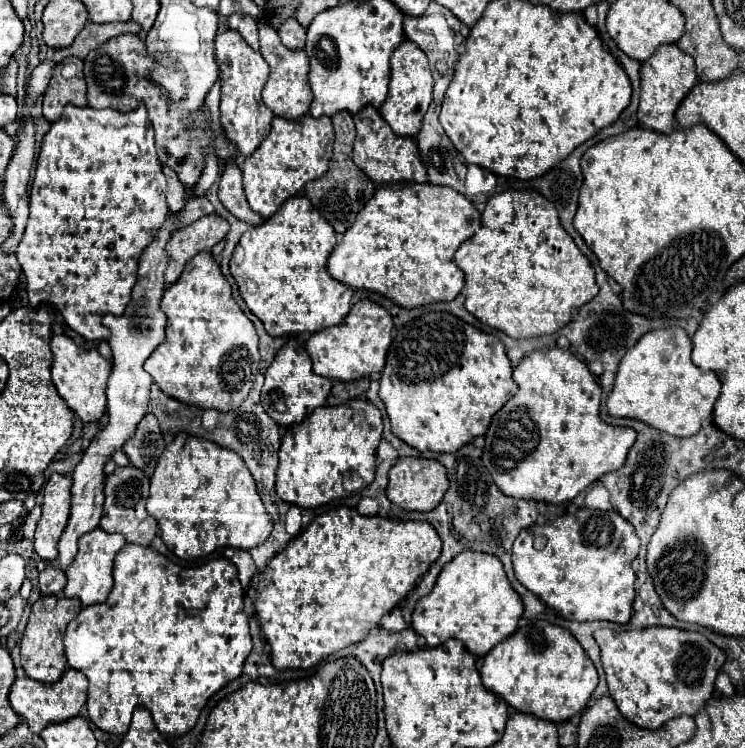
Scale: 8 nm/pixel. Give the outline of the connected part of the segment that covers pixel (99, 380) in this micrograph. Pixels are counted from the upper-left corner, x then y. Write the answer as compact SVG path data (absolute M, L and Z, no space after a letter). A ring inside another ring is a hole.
M56 335L52 337L52 381L60 393L60 397L68 403L68 407L78 415L82 423L98 423L106 411L106 379L112 371L112 363L104 359L98 349L88 351L78 347L70 337Z

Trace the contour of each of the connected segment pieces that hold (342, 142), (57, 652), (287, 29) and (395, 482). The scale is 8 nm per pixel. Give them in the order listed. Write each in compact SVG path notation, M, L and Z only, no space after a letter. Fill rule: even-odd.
M346 111L336 113L332 117L332 123L334 123L336 137L334 137L334 155L330 159L330 169L320 179L308 181L304 185L304 193L308 195L312 205L322 213L322 217L334 227L336 233L346 233L346 229L354 223L356 215L362 211L366 201L374 195L376 185L362 171L358 171L358 167L352 161L352 141L356 135L352 115Z
M42 595L34 605L30 613L30 621L24 631L24 639L20 645L20 655L22 655L22 667L30 679L42 681L42 683L56 683L62 673L66 671L66 659L62 651L62 639L66 625L80 613L82 603L78 597L60 597L60 595Z
M294 17L286 19L282 23L282 27L278 29L278 35L282 39L282 43L288 47L288 49L304 49L304 43L306 43L306 29L302 29Z
M402 457L398 463L390 469L388 473L388 487L386 487L386 497L402 507L404 511L432 511L444 497L448 489L448 477L446 469L438 461L430 459L420 459L420 457Z

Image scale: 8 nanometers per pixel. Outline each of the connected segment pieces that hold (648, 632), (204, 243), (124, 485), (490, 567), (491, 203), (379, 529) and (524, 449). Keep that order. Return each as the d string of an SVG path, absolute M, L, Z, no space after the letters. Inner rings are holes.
M648 627L634 631L612 631L598 629L594 639L600 647L600 659L606 673L608 693L616 701L620 713L644 729L658 729L666 721L676 719L680 715L694 717L714 695L714 681L718 671L722 669L726 655L718 647L714 647L702 633L682 631L670 627Z
M206 215L194 221L188 227L182 227L172 233L170 241L166 243L166 255L168 255L168 267L164 271L166 285L172 285L184 265L200 251L210 251L218 241L222 241L228 233L230 225L226 219L218 215Z
M118 467L112 475L106 477L106 487L104 487L104 515L100 519L100 529L108 533L120 533L126 537L128 543L136 545L150 545L152 539L156 537L158 525L156 519L146 513L146 499L148 499L148 477L142 475L136 467Z
M478 551L458 553L442 567L430 595L422 597L412 613L412 627L422 635L428 647L440 647L448 639L458 639L464 647L484 657L492 647L508 639L522 617L522 599L510 587L498 557Z
M510 189L488 199L482 213L480 231L458 247L454 261L464 271L466 279L464 307L480 323L498 329L512 339L528 339L556 333L570 323L576 309L580 309L598 293L590 261L580 253L572 237L562 229L556 207L536 191Z
M336 507L332 513L316 517L308 529L288 543L286 551L268 563L266 571L258 573L250 589L256 619L272 647L272 665L280 671L310 669L332 653L364 641L370 629L416 587L430 563L438 559L440 547L442 541L438 539L438 533L422 521L392 521L378 515L364 517L348 507Z
M558 347L550 349L548 353L532 351L514 369L514 381L518 383L518 393L494 415L484 435L484 465L504 495L558 505L572 501L602 475L624 465L626 455L636 439L634 429L612 427L600 419L602 389L598 385L598 377L594 377L586 363L574 357L574 353Z

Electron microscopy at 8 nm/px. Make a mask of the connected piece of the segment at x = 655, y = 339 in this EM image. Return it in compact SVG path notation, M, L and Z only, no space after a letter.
M668 327L668 329L658 329L652 331L650 335L644 335L624 357L616 373L614 389L610 391L606 399L606 411L612 417L628 417L628 419L638 419L658 431L664 431L674 437L692 437L700 431L700 423L712 415L714 401L720 393L720 381L718 377L712 375L712 371L704 373L700 371L692 359L692 339L688 333L680 327Z

